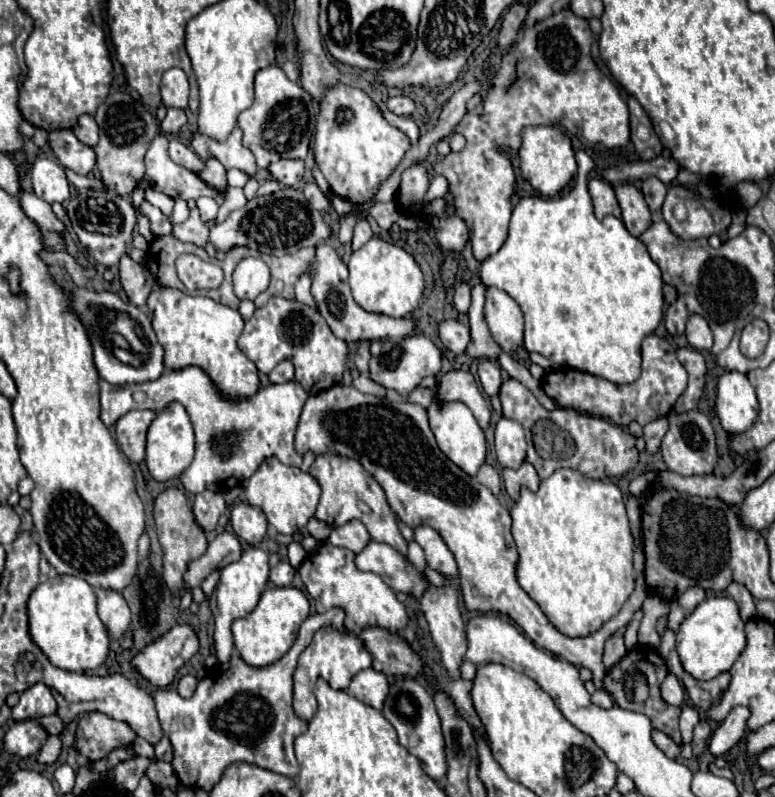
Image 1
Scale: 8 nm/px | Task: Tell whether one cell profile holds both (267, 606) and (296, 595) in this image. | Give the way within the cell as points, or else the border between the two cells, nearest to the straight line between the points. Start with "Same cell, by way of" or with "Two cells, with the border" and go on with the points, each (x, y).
Same cell, by way of (268, 607), (293, 609)

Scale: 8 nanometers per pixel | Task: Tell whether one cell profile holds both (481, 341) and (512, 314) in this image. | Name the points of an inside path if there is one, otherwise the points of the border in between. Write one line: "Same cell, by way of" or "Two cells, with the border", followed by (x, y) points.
Two cells, with the border (487, 287), (484, 309), (485, 320), (487, 326), (489, 327), (490, 333), (494, 338), (494, 341), (496, 341), (496, 343), (502, 348), (503, 352)

